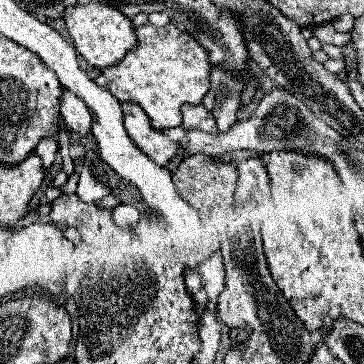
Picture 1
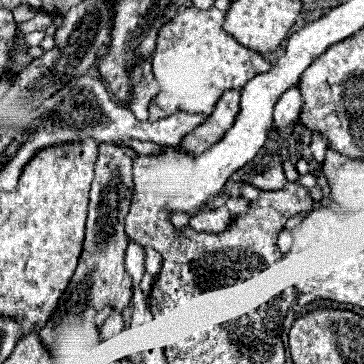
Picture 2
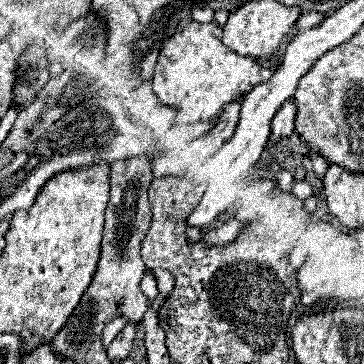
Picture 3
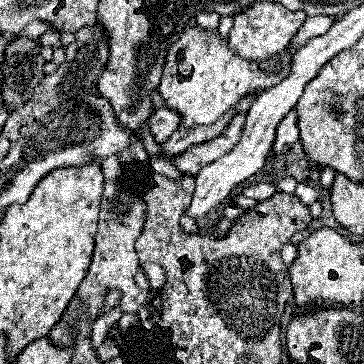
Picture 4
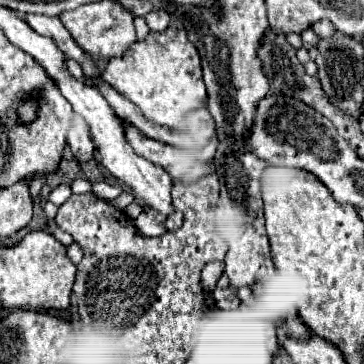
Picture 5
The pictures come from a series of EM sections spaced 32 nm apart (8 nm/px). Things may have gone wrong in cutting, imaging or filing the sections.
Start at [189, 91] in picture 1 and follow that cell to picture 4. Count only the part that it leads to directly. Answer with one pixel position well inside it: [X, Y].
[202, 78]

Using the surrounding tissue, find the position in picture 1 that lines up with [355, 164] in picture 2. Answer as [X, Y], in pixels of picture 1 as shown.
[10, 176]

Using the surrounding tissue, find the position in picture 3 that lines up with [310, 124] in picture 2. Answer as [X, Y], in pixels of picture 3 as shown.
[309, 131]

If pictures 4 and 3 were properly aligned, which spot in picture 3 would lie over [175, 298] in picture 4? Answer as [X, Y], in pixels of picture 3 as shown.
[182, 303]

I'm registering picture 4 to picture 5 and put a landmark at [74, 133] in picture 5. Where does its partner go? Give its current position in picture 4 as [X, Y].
[289, 133]

